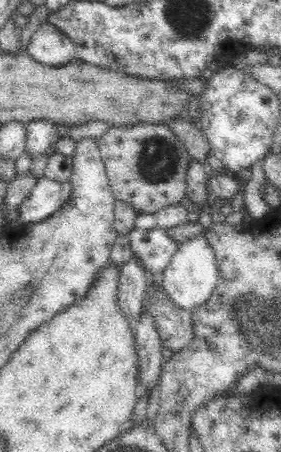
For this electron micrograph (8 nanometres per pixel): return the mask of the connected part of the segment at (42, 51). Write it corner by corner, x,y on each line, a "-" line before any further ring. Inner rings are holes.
43,22
24,48
45,66
61,66
78,58
75,43
53,22

